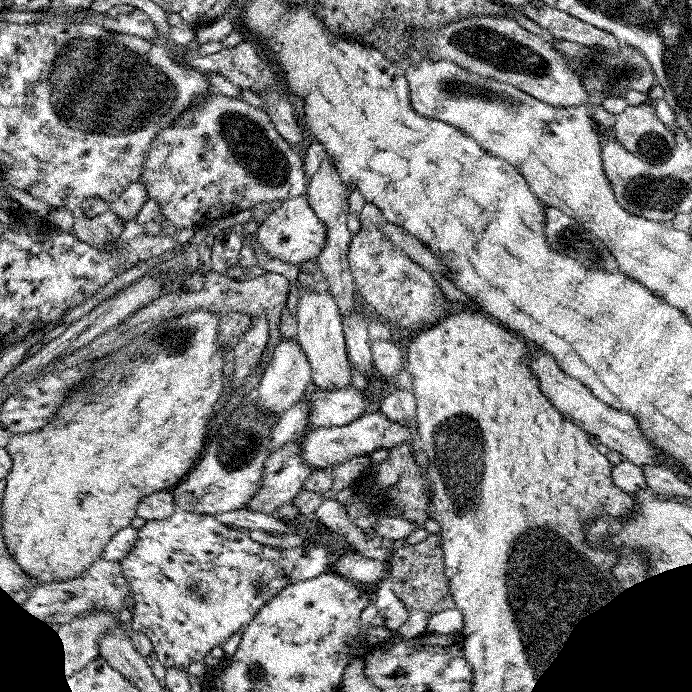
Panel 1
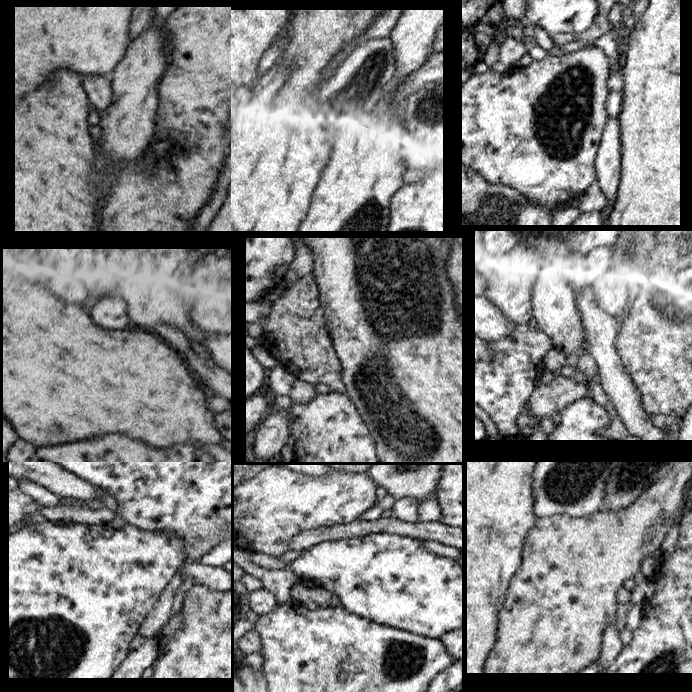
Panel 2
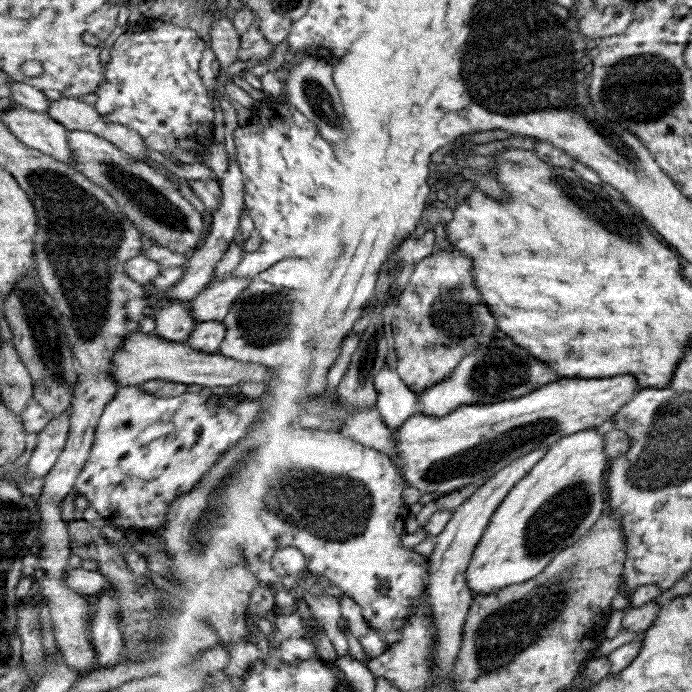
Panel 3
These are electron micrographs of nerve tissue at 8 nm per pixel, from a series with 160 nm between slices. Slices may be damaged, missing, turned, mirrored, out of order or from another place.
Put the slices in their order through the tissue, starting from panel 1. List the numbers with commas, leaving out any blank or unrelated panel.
1, 2, 3

